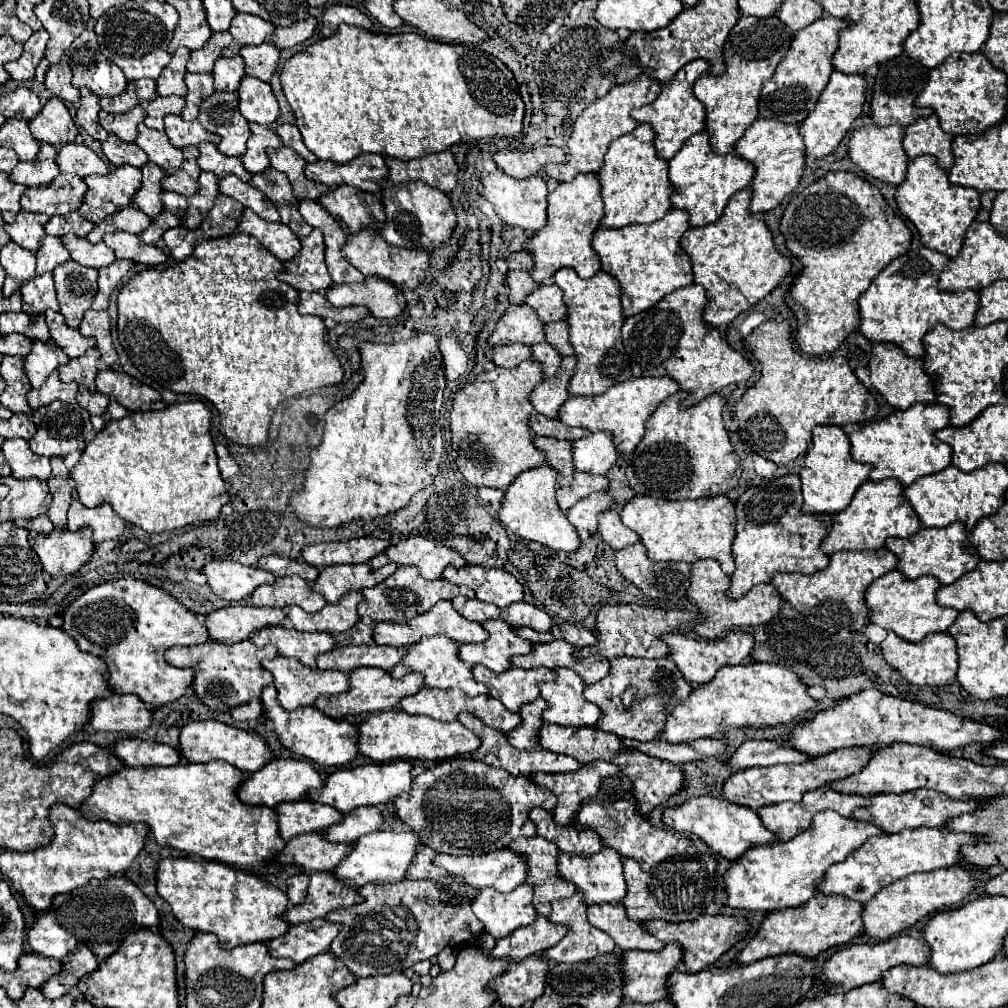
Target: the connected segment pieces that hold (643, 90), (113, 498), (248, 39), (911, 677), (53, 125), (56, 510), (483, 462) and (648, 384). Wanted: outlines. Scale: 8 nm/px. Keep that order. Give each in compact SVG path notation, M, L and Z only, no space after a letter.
M640 74L636 80L626 82L626 84L614 84L610 88L610 92L598 100L594 100L574 122L574 130L572 136L568 138L568 160L564 164L548 164L544 170L550 178L558 180L558 182L572 182L574 176L584 174L584 172L598 172L600 166L604 164L604 154L610 146L612 140L632 132L638 122L632 118L632 110L634 108L642 108L646 104L652 104L656 100L656 96L662 90L662 82Z
M200 400L172 404L160 412L130 412L122 420L108 422L106 428L86 444L78 464L72 470L78 500L88 508L108 502L122 520L136 524L146 532L164 532L218 518L230 496L216 466L210 426L212 412Z
M236 14L230 26L230 34L234 38L234 42L228 46L228 50L224 50L224 56L236 56L240 52L242 46L258 46L262 42L266 42L272 34L274 34L274 26L270 22L264 22L258 16L250 16L250 14Z
M888 632L888 638L880 644L884 652L884 660L894 666L910 684L918 686L946 686L956 678L956 640L948 632L930 634L922 642L908 642L900 638L896 632Z
M50 98L36 118L30 120L30 132L38 142L64 146L76 140L78 128L62 100Z
M60 456L52 458L52 476L48 478L52 504L48 510L48 518L52 520L56 530L62 530L66 526L66 512L72 500L72 480L70 472L64 466L64 460Z
M526 360L512 370L494 368L492 372L480 372L466 388L455 393L450 412L452 446L456 450L456 466L472 486L506 490L516 474L546 464L544 452L532 444L534 434L528 426L528 418L534 412L528 394L540 382L544 382L540 366Z
M666 376L630 378L626 382L612 386L612 390L600 394L600 398L568 398L562 404L558 418L568 426L582 426L582 428L588 428L590 432L600 432L600 430L612 432L620 454L626 454L626 452L634 452L640 438L644 436L648 414L652 414L652 410L656 410L656 406L664 402L664 398L676 394L678 390L680 390L680 384L674 378L672 380Z

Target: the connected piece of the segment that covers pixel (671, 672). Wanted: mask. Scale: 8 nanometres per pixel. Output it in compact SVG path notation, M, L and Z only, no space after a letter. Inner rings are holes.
M622 656L622 658L610 660L610 664L612 664L610 674L606 678L602 678L600 682L586 686L586 690L584 690L584 698L594 702L596 706L600 706L600 710L604 712L596 726L600 730L614 732L620 738L632 738L632 740L640 740L640 742L660 738L660 730L664 730L664 718L668 718L668 710L672 710L672 706L676 706L678 702L688 698L688 694L692 694L694 686L690 686L690 682L680 674L680 670L676 670L676 666L670 658L642 660L642 658ZM630 686L634 686L638 690L636 696L640 698L640 702L636 702L636 706L632 706L632 710L624 710L624 706L620 706L620 698L622 698L624 690L628 690Z

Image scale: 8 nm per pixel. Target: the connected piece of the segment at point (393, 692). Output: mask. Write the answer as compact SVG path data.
M356 668L350 672L350 688L342 694L324 694L316 700L316 708L320 708L324 714L332 716L332 718L346 718L346 716L354 716L354 714L364 714L364 712L382 712L382 710L392 710L400 704L400 700L404 696L416 694L420 692L420 688L424 688L424 676L422 674L406 674L402 678L392 678L386 670L382 668Z

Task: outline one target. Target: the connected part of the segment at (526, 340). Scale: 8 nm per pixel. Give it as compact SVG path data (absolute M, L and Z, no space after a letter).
M528 304L510 306L502 320L496 324L496 330L488 338L492 346L504 346L504 344L526 344L534 346L544 342L544 322L536 318L536 310L532 310Z

